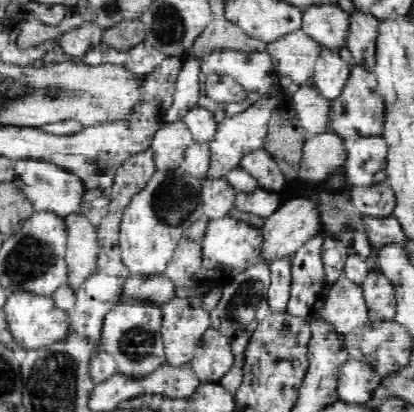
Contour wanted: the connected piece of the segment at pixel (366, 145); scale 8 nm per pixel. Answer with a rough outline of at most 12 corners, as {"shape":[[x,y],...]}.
{"shape":[[382,136],[350,141],[343,173],[349,184],[386,179]]}

